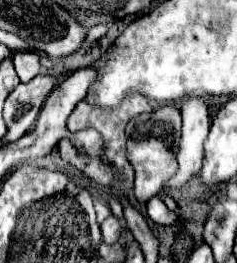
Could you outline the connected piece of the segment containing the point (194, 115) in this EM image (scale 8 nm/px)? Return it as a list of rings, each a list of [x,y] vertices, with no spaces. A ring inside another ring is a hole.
[[[196,95],[186,97],[180,105],[180,113],[182,113],[182,139],[180,139],[180,153],[176,155],[180,169],[164,185],[164,191],[182,187],[194,173],[200,171],[204,141],[210,129],[210,115],[202,97]]]

